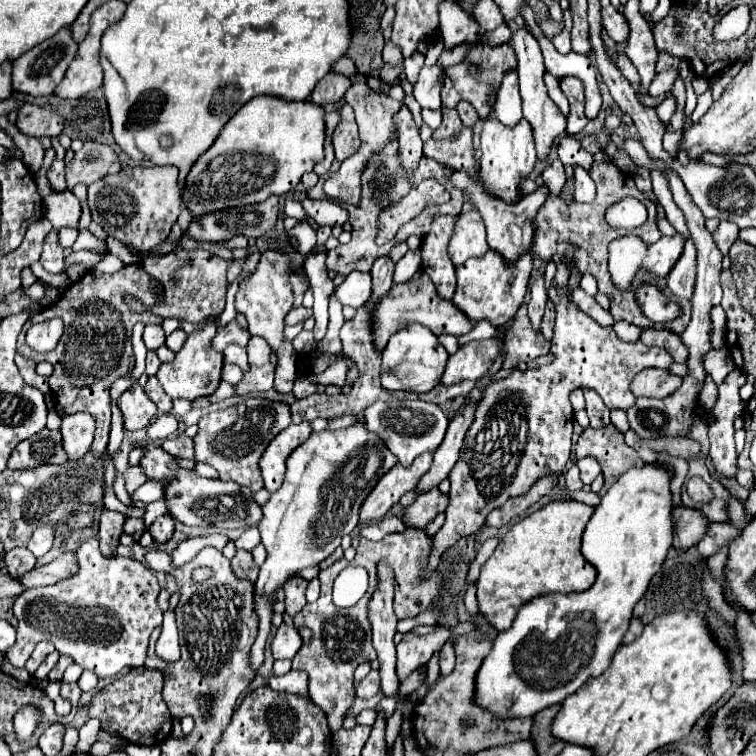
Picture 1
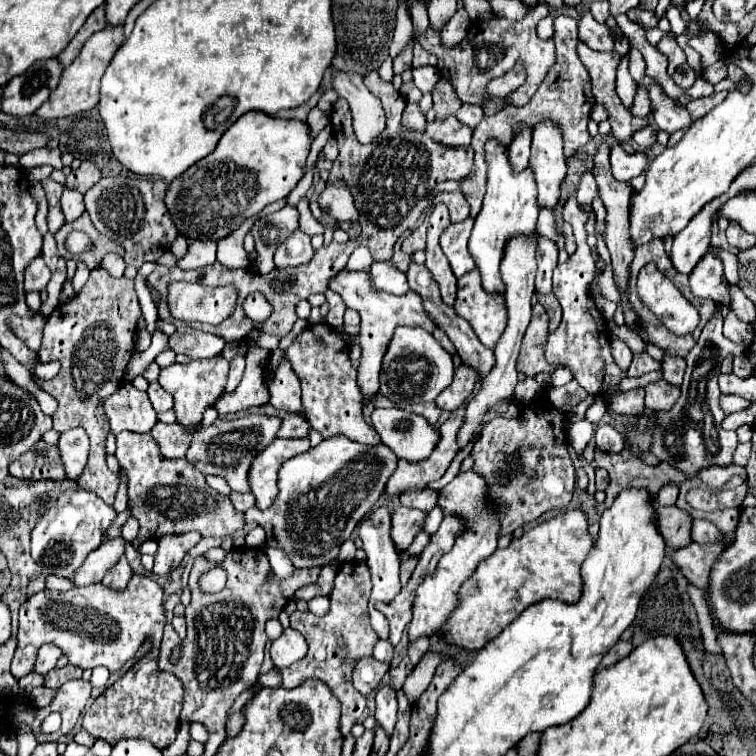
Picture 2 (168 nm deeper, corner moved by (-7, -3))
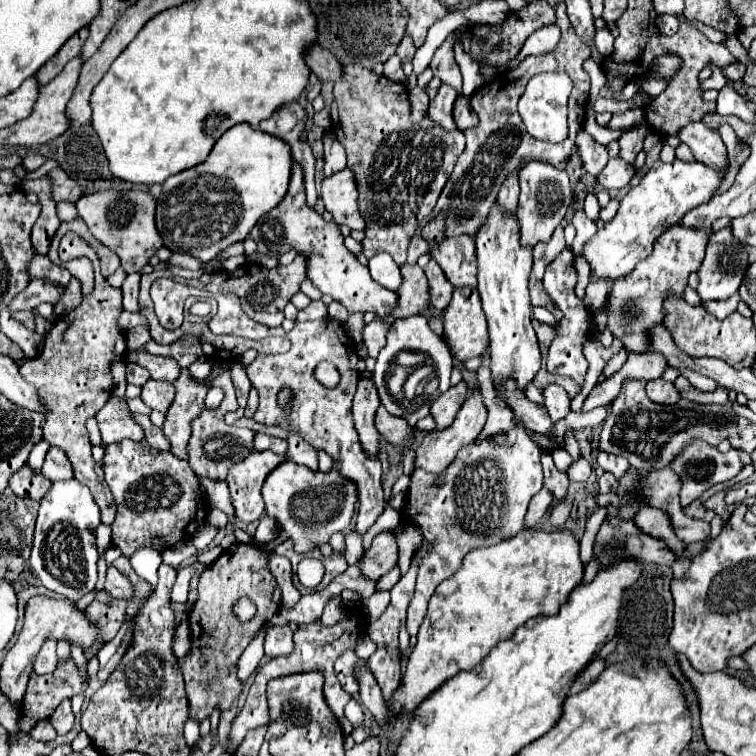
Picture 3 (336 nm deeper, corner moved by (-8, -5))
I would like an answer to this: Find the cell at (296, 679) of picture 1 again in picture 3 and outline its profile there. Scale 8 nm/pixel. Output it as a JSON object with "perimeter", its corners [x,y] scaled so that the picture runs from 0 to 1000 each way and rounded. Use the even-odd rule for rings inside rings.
{"perimeter":[[[313,717],[274,749],[263,765],[261,783],[261,796],[250,810],[253,860],[247,868],[234,870],[234,881],[247,907],[250,950],[266,955],[276,950],[282,939],[298,942],[321,915],[324,905],[313,897],[313,873],[353,823],[353,817],[372,807],[372,780],[366,778],[366,767],[356,754],[353,733],[345,730],[337,720]],[[316,791],[329,791],[340,802],[337,815],[327,823],[319,823],[308,810],[308,802]]]}

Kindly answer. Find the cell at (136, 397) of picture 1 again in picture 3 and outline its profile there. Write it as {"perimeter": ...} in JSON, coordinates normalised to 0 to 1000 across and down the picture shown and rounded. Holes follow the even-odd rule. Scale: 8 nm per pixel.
{"perimeter":[[[147,524],[126,553],[139,587],[149,587],[163,579],[189,582],[189,566],[184,566],[184,558],[179,558],[168,532],[157,524]]]}

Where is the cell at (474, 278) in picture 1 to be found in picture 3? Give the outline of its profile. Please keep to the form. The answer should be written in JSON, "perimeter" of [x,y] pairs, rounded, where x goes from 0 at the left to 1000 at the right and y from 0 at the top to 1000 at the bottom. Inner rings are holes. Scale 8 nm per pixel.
{"perimeter":[[[623,378],[602,381],[589,418],[589,452],[604,476],[636,471],[644,463],[644,423],[639,418],[634,386]]]}

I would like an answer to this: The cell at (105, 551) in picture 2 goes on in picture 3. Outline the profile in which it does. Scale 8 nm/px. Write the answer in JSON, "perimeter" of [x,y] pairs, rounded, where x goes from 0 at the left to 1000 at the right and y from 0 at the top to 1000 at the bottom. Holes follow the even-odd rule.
{"perimeter":[[[149,746],[142,749],[142,762],[139,762],[139,783],[147,788],[157,788],[157,791],[173,791],[176,788],[176,778],[168,767],[168,762],[163,762]]]}

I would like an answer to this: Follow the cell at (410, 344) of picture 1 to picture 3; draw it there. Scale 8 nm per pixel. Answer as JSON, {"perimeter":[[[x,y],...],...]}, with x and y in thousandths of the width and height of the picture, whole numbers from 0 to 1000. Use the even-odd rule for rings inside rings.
{"perimeter":[[[541,418],[541,421],[522,423],[522,429],[515,434],[515,439],[512,439],[512,455],[504,460],[504,466],[501,466],[501,471],[499,471],[499,481],[496,481],[496,489],[493,489],[493,505],[496,505],[499,516],[501,516],[504,534],[507,534],[515,545],[517,545],[520,550],[533,550],[536,556],[541,556],[541,561],[549,561],[552,556],[557,556],[560,550],[567,548],[567,534],[570,534],[573,526],[565,526],[562,537],[552,537],[552,542],[546,545],[546,542],[530,537],[522,526],[517,526],[517,521],[515,521],[515,516],[512,516],[512,503],[509,503],[517,479],[520,479],[522,471],[525,471],[528,466],[533,466],[533,463],[541,463],[541,466],[560,466],[560,468],[565,468],[565,471],[575,479],[575,484],[581,487],[581,489],[578,489],[578,492],[581,492],[581,516],[578,516],[578,521],[594,516],[594,511],[597,511],[597,508],[594,508],[594,497],[597,497],[597,489],[599,489],[599,471],[597,471],[597,463],[591,460],[591,452],[589,452],[586,447],[581,447],[578,442],[573,442],[573,437],[567,434],[567,426],[565,426],[562,418]]]}

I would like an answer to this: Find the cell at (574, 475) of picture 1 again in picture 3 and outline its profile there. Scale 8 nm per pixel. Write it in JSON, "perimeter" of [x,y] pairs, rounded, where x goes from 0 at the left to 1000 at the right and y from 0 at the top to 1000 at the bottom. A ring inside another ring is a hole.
{"perimeter":[[[771,603],[758,608],[758,614],[750,622],[750,630],[755,638],[774,638],[779,632],[779,627],[782,627],[782,614]]]}

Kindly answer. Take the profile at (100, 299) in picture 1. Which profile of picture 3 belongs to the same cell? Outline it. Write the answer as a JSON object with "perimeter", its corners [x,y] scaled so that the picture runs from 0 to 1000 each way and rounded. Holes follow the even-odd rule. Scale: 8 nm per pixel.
{"perimeter":[[[89,307],[78,324],[78,340],[83,347],[102,339],[115,339],[126,352],[126,384],[110,394],[110,399],[83,421],[75,421],[67,439],[60,447],[60,458],[49,474],[28,484],[28,497],[44,508],[52,519],[52,529],[62,534],[62,550],[57,561],[57,579],[67,590],[78,590],[91,603],[99,635],[118,643],[126,664],[134,672],[136,693],[147,693],[152,685],[152,661],[142,638],[136,635],[136,619],[120,603],[120,585],[115,577],[112,558],[136,540],[149,519],[147,481],[152,476],[168,476],[168,444],[157,431],[163,413],[163,386],[149,381],[134,365],[134,349],[126,331],[99,307]]]}

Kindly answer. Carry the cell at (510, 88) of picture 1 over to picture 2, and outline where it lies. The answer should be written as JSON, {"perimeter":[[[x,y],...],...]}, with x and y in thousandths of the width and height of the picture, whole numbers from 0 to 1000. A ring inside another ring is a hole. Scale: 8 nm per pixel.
{"perimeter":[[[690,167],[690,172],[683,175],[683,183],[675,190],[675,196],[672,196],[672,201],[675,201],[672,212],[675,212],[675,220],[683,228],[690,228],[693,220],[698,220],[698,209],[701,209],[701,180],[704,180],[704,172],[698,167]]]}

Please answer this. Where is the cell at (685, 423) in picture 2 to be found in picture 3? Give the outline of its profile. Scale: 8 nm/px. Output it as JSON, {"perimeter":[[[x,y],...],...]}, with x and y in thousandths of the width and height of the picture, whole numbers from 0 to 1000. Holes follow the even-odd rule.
{"perimeter":[[[909,587],[885,619],[901,630],[901,669],[914,667],[935,646],[948,638],[962,638],[983,619],[972,595],[951,598],[940,587]]]}

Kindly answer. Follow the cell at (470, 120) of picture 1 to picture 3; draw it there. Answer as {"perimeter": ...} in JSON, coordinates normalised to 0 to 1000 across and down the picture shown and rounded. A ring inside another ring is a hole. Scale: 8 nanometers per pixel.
{"perimeter":[[[607,127],[607,132],[602,132],[599,153],[602,153],[602,161],[607,164],[607,172],[618,172],[618,169],[628,167],[631,159],[634,159],[628,153],[628,148],[623,148],[623,132],[620,132],[620,127]]]}

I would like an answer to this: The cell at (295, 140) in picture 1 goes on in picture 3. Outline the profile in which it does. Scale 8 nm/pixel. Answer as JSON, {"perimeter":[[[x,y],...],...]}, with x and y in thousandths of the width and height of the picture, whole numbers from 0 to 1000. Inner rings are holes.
{"perimeter":[[[324,161],[308,167],[287,185],[287,190],[282,193],[279,204],[269,217],[229,230],[216,241],[216,254],[208,265],[205,294],[210,310],[216,312],[218,325],[226,333],[247,333],[269,347],[282,344],[292,331],[303,328],[308,320],[327,315],[337,294],[348,283],[361,278],[369,270],[369,265],[374,265],[385,238],[385,220],[388,220],[385,196],[380,196],[374,185],[340,169],[332,169],[332,164]]]}

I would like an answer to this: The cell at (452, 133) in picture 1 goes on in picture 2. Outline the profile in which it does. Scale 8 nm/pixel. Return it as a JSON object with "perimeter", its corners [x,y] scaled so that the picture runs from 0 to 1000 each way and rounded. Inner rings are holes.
{"perimeter":[[[582,101],[582,108],[577,108],[579,114],[574,116],[571,122],[571,130],[574,130],[574,146],[577,146],[577,153],[587,156],[593,151],[603,151],[606,143],[611,140],[608,130],[603,127],[598,111],[593,108],[593,103]]]}

